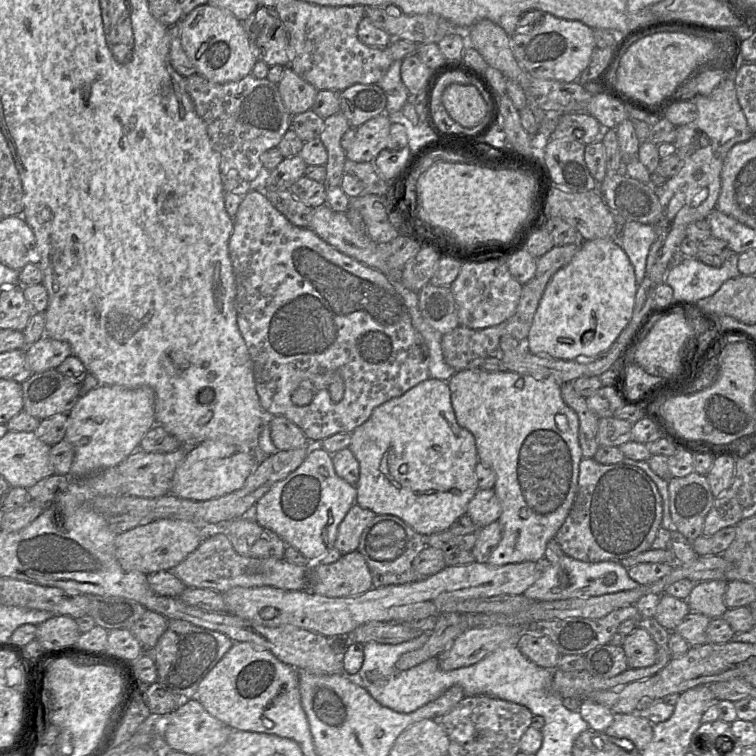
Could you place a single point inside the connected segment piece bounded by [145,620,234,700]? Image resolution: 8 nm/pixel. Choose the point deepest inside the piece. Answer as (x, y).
(184, 654)

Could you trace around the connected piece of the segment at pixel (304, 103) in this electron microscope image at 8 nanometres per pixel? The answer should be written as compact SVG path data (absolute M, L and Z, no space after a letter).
M290 66L285 67L277 85L284 106L291 115L303 113L312 108L318 90L297 75Z

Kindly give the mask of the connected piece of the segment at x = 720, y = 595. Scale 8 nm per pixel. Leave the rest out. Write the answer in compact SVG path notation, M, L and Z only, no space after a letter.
M725 579L695 583L686 600L691 612L701 613L711 619L722 617L728 610L724 603L727 584Z

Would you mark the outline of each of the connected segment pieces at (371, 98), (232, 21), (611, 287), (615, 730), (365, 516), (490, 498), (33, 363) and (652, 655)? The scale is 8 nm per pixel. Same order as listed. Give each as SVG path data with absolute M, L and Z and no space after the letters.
M377 83L354 84L339 93L339 100L340 112L355 128L386 111L386 95Z
M208 3L199 5L189 14L185 15L176 25L179 25L180 28L182 46L193 62L197 73L212 82L227 83L241 80L252 72L254 65L258 61L243 23L226 9L215 7Z
M596 239L582 241L579 251L566 266L559 269L552 276L544 290L538 308L534 314L528 337L526 338L528 351L538 356L549 356L562 360L574 360L579 356L594 357L605 352L611 347L611 345L616 341L621 332L630 322L634 310L637 288L638 286L636 284L633 265L617 239Z
M615 714L615 719L604 733L616 739L630 740L641 753L652 740L654 725L638 714Z
M354 503L338 526L334 549L342 555L358 549L360 537L376 514Z
M493 488L479 489L468 503L466 510L466 515L479 529L497 521L501 513L501 504Z
M46 335L26 347L27 366L33 373L56 369L70 355L73 354L68 342Z
M637 627L625 636L622 648L629 668L645 668L657 661L657 645L649 632L643 628Z

